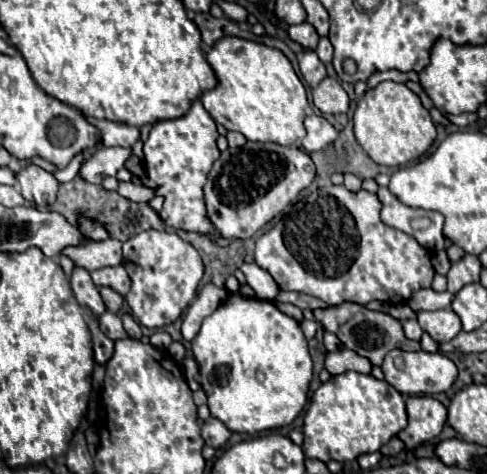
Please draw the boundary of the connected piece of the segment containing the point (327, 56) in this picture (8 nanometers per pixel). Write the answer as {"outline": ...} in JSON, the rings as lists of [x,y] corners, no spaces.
{"outline":[[[321,38],[321,40],[319,40],[317,54],[319,54],[319,58],[321,58],[323,62],[331,62],[331,58],[333,58],[333,46],[331,46],[331,42],[329,42],[327,38]]]}

